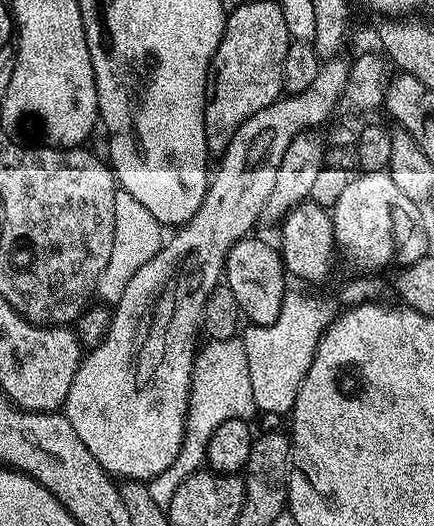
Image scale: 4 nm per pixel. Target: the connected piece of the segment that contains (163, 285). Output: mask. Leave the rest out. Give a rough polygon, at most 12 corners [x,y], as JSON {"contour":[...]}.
{"contour":[[349,63],[254,112],[134,272],[64,419],[113,479],[182,448],[196,333]]}

